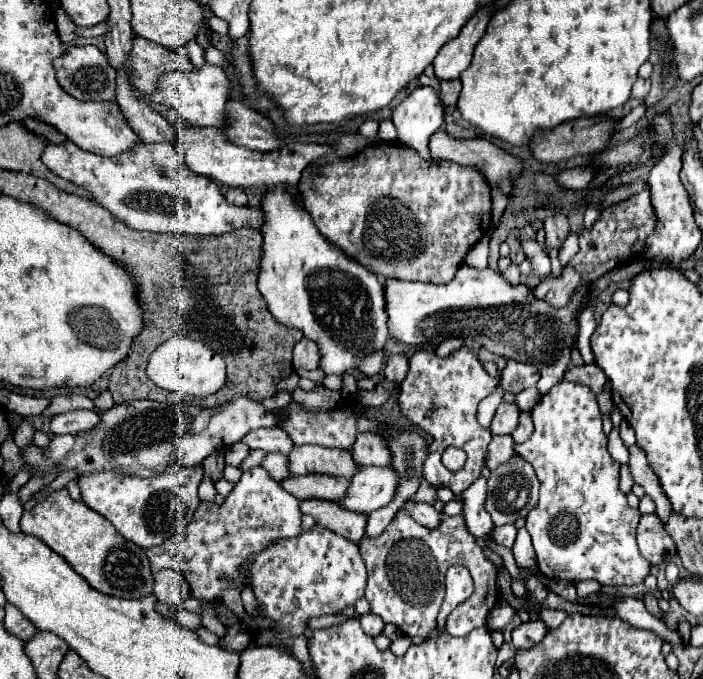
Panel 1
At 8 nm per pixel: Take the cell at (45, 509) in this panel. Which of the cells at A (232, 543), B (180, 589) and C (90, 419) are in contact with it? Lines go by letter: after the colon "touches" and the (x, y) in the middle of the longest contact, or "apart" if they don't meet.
A: touches (148, 561)
B: touches (153, 582)
C: apart

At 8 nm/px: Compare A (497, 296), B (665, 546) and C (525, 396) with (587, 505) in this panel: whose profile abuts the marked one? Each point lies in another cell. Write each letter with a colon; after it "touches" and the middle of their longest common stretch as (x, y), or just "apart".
A: touches (551, 387)
B: touches (637, 545)
C: touches (536, 404)

